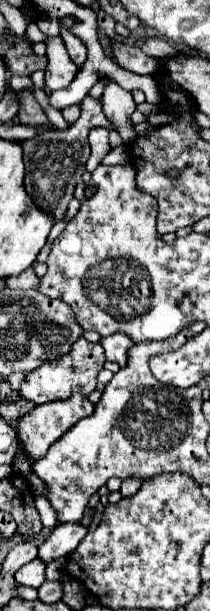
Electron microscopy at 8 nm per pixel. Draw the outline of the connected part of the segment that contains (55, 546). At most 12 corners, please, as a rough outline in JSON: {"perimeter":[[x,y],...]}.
{"perimeter":[[59,524],[41,544],[47,564],[67,556],[85,538],[83,524]]}

